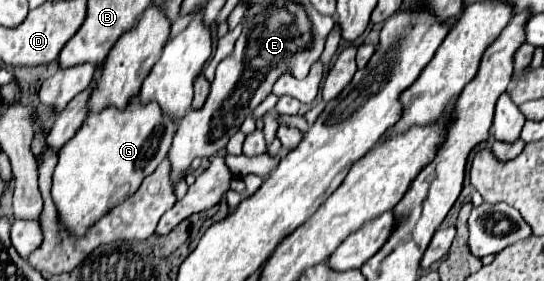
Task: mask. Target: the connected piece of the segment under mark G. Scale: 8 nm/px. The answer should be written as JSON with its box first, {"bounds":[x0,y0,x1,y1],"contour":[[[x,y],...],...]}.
{"bounds":[51,98,177,236],"contour":[[[131,98],[125,110],[105,108],[103,112],[89,116],[79,132],[59,150],[59,160],[53,172],[51,196],[59,214],[59,226],[73,236],[83,236],[87,230],[111,208],[129,198],[145,176],[165,160],[177,120],[161,116],[159,104],[141,104],[139,98]]]}

